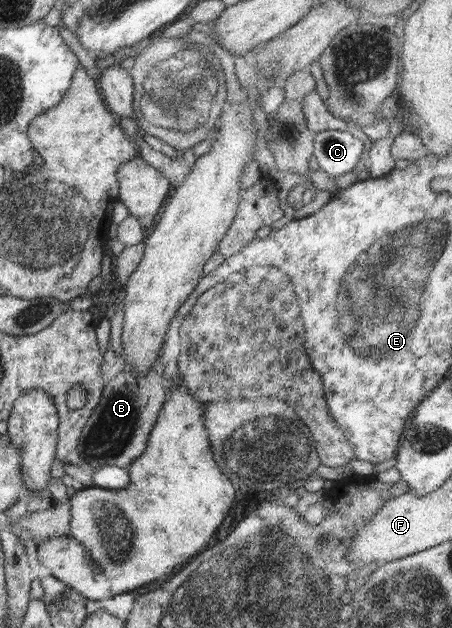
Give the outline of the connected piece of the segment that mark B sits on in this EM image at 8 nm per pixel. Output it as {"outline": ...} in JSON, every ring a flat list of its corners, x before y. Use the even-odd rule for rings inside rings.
{"outline":[[163,349,143,377,137,379,133,367,127,366,113,381,104,385,101,401,85,424,77,447,83,461,94,469,103,466,126,468,146,451,157,416,169,397,169,387,163,383,162,352]]}

